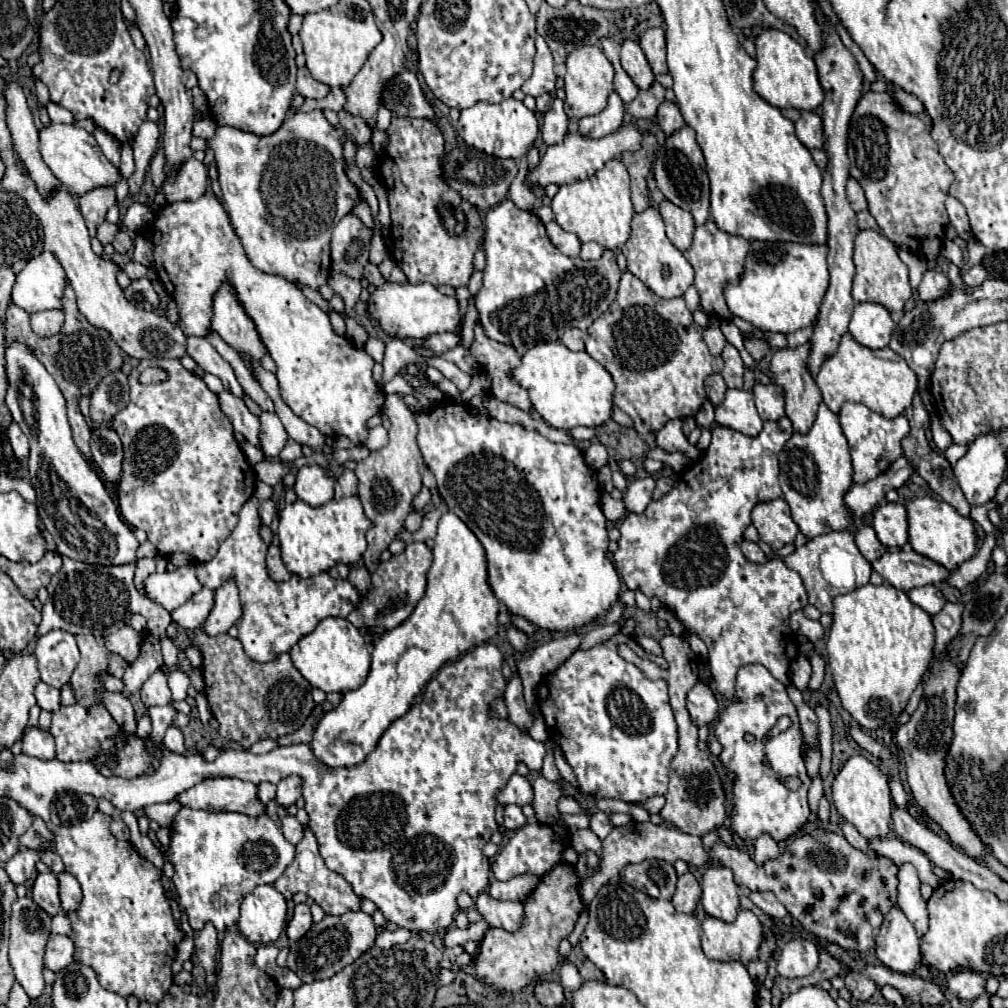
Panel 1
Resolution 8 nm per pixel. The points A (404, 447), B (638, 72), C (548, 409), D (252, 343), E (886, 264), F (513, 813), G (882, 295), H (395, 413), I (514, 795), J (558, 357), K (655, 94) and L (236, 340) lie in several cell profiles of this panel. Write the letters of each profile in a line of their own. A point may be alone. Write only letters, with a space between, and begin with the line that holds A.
A H
B
C J
D L
E G
F
I
K

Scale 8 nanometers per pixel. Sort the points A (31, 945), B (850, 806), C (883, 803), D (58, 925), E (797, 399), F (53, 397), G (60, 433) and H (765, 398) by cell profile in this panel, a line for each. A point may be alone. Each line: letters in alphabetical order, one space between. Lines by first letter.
A
B C
D
E
F G
H

